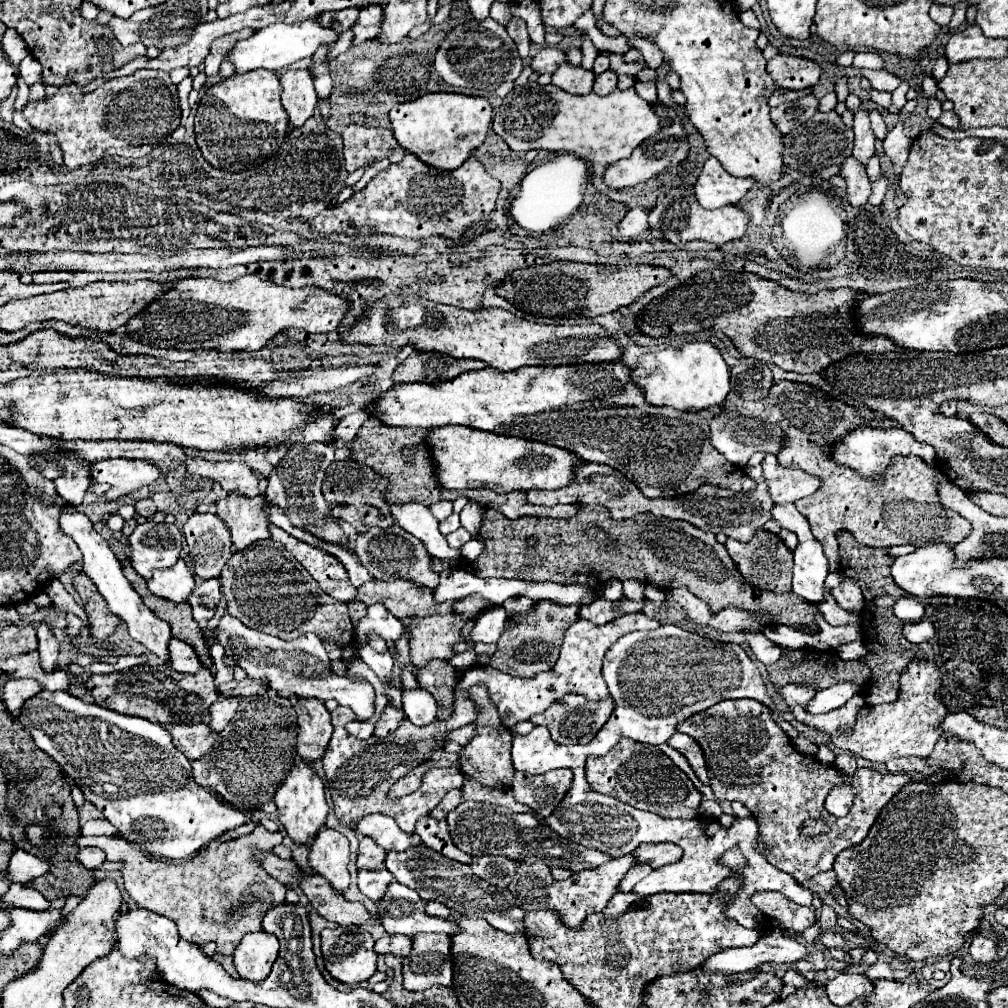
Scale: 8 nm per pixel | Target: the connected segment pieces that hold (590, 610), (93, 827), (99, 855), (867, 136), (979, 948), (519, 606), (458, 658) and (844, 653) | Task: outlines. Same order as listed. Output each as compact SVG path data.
M600 598L600 600L596 600L596 604L590 604L588 608L580 608L580 618L590 620L594 624L606 624L620 616L620 612L612 612L610 606L612 606L612 602L608 602L606 598Z
M100 818L100 820L86 822L82 826L82 834L94 834L94 836L106 836L108 834L108 836L112 836L112 834L116 834L116 828L108 820Z
M80 848L77 859L84 868L92 870L92 868L98 868L106 860L106 856L100 848Z
M860 108L854 112L854 156L858 160L862 160L862 164L868 162L868 158L874 154L874 132L870 128L870 118L868 118L868 110Z
M974 936L972 938L972 944L970 944L970 954L976 962L982 962L982 964L988 964L988 962L994 962L998 958L996 954L996 944L986 938L986 936Z
M508 598L502 606L504 606L504 610L508 614L524 614L524 612L530 612L532 610L534 602L528 600L528 598Z
M474 648L466 650L465 652L456 654L454 658L450 659L448 662L452 664L456 669L467 668L473 666L476 663L477 654Z
M856 640L856 642L850 642L850 644L838 646L838 654L842 658L860 658L860 656L866 656L868 654L868 648L864 646L862 640Z

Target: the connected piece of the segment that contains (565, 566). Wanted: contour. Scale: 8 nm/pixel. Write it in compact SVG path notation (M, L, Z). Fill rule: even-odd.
M586 504L574 518L554 520L554 518L536 518L522 516L516 520L506 518L502 512L494 508L484 510L484 522L476 536L484 542L484 550L476 562L464 566L476 576L490 578L518 578L518 580L552 580L552 582L580 582L594 588L594 580L600 584L608 580L638 580L644 584L658 586L664 592L686 586L694 596L704 600L712 612L734 606L752 612L772 612L778 616L780 624L802 624L818 630L814 622L814 612L818 606L800 600L794 592L774 594L758 588L750 588L750 584L740 576L736 564L728 556L724 544L716 540L712 532L704 532L688 522L660 518L652 514L636 514L628 520L612 520L608 510L598 504ZM596 522L604 528L614 540L616 548L606 548L600 542L588 542L580 534L580 530L588 524ZM526 538L538 538L538 546L534 550L526 548Z

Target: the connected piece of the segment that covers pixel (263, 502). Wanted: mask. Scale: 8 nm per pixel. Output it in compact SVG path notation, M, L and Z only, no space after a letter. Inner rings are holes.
M230 492L226 498L216 502L216 514L230 528L234 550L244 550L256 540L270 538L268 500L262 494L248 498L238 492Z

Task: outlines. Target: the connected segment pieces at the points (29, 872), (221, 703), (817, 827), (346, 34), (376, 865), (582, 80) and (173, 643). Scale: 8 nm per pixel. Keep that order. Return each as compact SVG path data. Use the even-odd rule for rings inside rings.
M22 848L14 850L12 858L10 858L10 864L8 864L8 874L12 878L12 882L30 882L42 874L46 874L50 870L50 862L40 858L40 856L34 856Z
M228 696L228 698L220 698L216 704L212 704L210 708L210 726L212 730L220 732L228 726L228 722L234 718L236 710L238 710L238 704L240 704L240 698L238 696Z
M810 819L804 822L802 826L802 834L804 836L816 836L828 832L829 826L823 820Z
M348 29L340 34L340 38L335 42L334 46L328 50L326 60L330 62L340 54L347 51L352 46L353 32Z
M364 836L360 840L360 848L358 848L358 860L356 866L358 870L382 870L384 868L384 860L386 860L386 852L368 836Z
M568 62L560 64L560 68L552 76L552 84L570 92L570 94L588 94L592 92L596 74L582 66L572 66Z
M172 638L168 644L168 650L170 650L170 662L172 662L174 670L186 672L186 674L196 674L198 670L204 668L200 656L188 642Z

